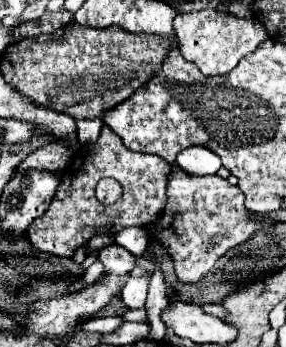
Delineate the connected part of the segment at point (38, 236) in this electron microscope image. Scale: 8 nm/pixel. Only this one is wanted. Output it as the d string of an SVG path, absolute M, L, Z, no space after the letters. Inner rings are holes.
M103 126L97 142L85 144L73 154L47 212L43 214L43 218L35 218L35 222L31 222L27 240L41 252L71 258L73 252L81 244L89 242L95 234L115 236L123 228L145 226L161 214L167 202L165 190L169 170L169 162L155 154L143 154L125 148L121 138L113 130L109 126ZM107 176L115 178L121 184L123 194L117 202L105 206L95 198L95 186L101 178Z

